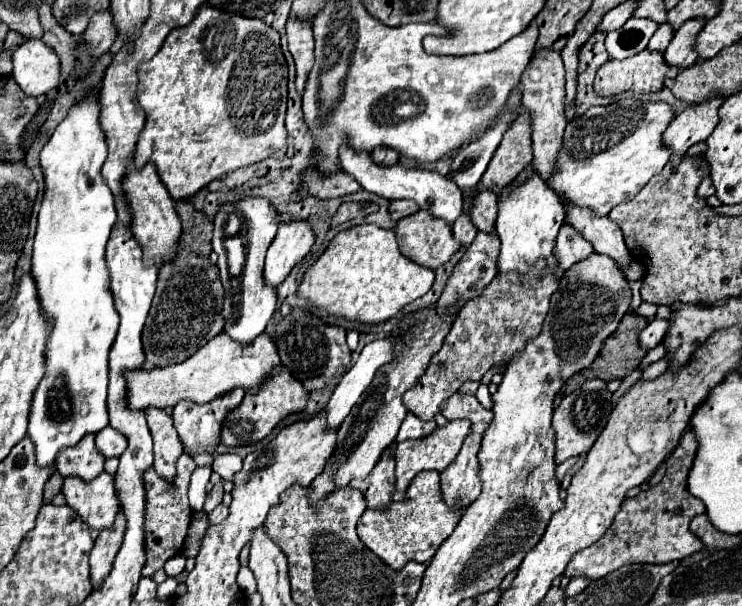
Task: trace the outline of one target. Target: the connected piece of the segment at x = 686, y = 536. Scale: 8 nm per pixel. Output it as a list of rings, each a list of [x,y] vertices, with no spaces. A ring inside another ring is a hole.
[[[686,430],[678,448],[668,456],[666,462],[666,476],[664,480],[646,492],[640,492],[638,498],[624,500],[620,512],[614,518],[614,526],[606,532],[596,544],[586,550],[580,550],[566,568],[566,574],[588,576],[592,580],[602,578],[622,566],[628,564],[668,564],[674,560],[682,560],[698,550],[704,548],[702,540],[698,540],[690,530],[688,524],[696,514],[704,512],[704,504],[686,488],[686,478],[696,454],[696,438],[692,430]],[[654,500],[654,504],[652,504]]]

